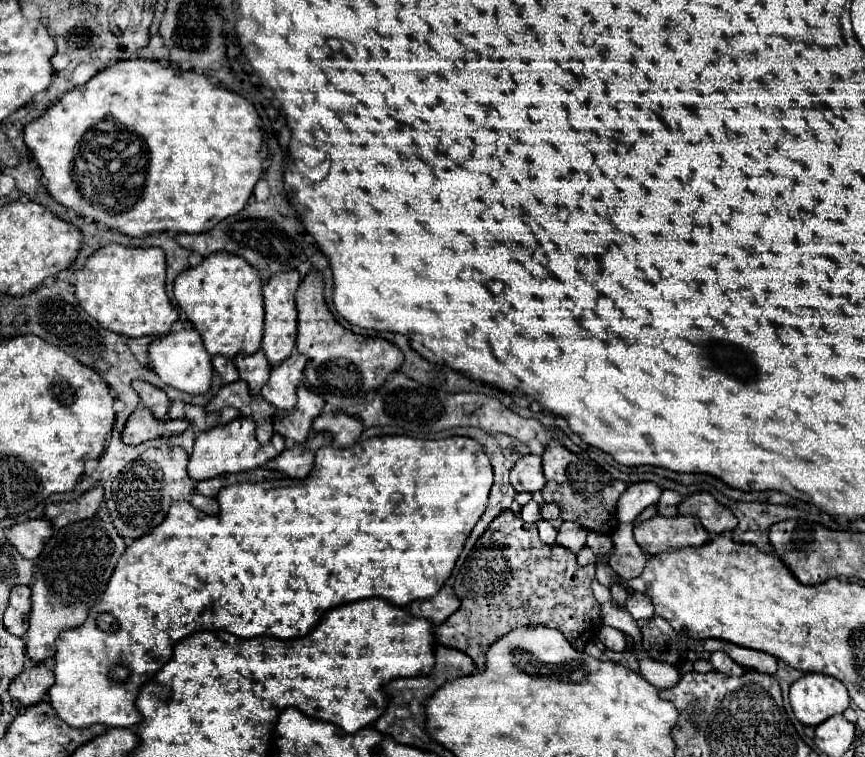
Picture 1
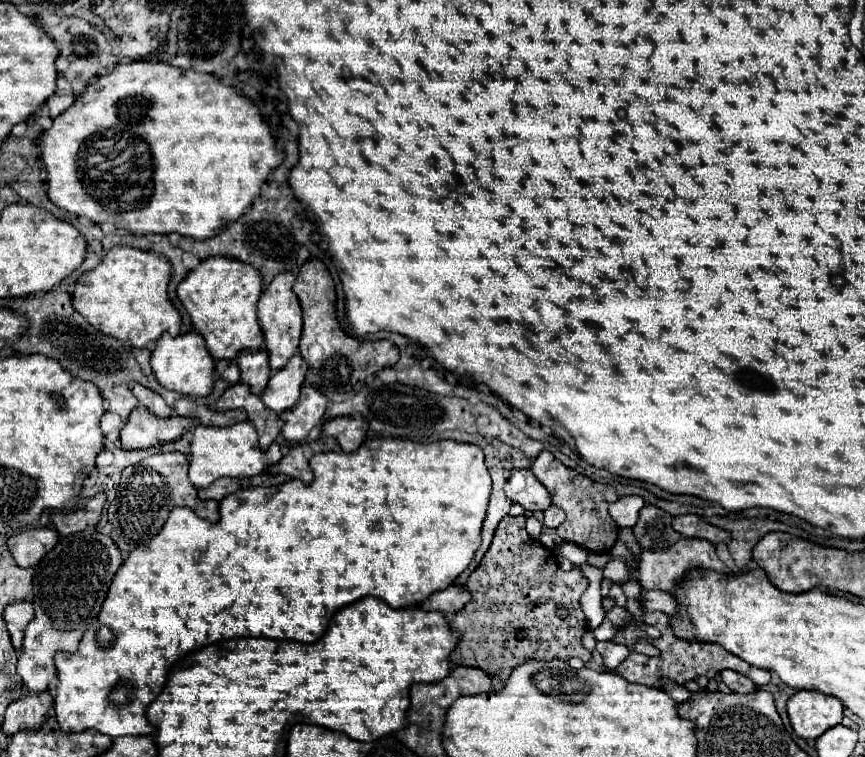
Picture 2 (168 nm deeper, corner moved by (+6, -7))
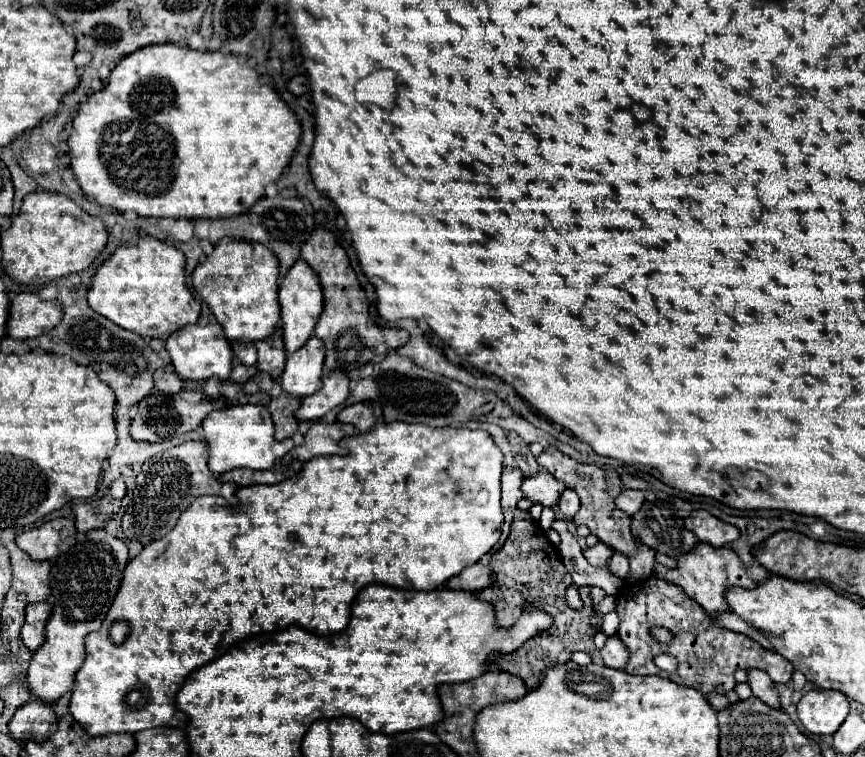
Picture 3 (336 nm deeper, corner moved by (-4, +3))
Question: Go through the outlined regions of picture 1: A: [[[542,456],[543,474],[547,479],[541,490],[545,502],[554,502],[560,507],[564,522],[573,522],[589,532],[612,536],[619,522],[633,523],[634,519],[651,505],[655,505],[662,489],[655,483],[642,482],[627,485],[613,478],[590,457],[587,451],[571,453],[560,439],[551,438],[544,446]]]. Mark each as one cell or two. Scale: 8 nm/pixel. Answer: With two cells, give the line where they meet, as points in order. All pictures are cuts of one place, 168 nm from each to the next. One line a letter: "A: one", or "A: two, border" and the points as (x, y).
A: two, border (628, 486), (620, 494), (616, 503), (616, 517), (619, 521)

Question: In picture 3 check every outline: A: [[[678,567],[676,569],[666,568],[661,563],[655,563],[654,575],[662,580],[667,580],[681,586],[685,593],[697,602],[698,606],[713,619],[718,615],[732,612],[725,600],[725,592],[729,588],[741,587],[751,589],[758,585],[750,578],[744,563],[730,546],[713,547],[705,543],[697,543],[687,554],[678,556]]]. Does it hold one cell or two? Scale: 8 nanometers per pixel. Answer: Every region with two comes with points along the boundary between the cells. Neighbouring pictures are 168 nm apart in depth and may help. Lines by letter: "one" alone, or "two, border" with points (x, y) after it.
A: one

